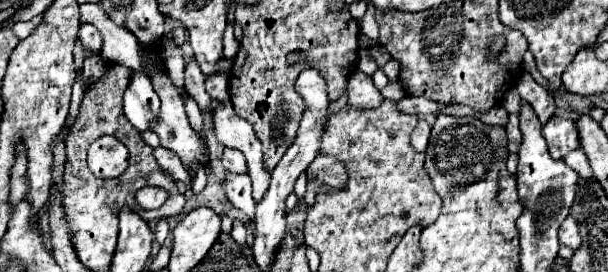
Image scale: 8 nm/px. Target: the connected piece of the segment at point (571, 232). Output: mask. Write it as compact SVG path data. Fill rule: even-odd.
M567 217L559 229L559 241L561 245L567 245L571 249L577 249L581 245L581 237L579 237L579 225L573 217Z

